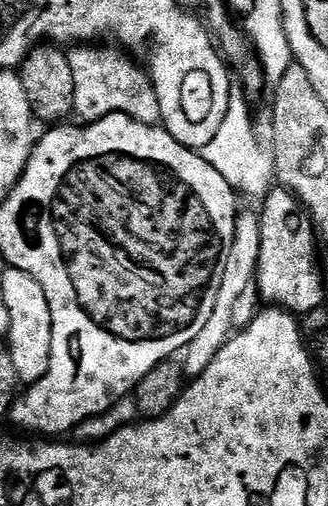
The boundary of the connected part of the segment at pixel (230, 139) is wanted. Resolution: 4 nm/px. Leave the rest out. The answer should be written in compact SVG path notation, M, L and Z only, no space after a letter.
M237 96L230 97L227 116L223 120L219 132L215 132L215 140L211 140L211 144L205 146L203 157L207 164L211 164L215 168L215 172L219 172L219 176L223 176L223 180L227 180L227 184L233 186L234 191L240 192L242 195L244 195L243 193L250 194L251 197L261 200L275 186L273 151L266 143L264 146L263 143L257 142L257 134L253 131L253 118L249 115L249 106L244 102L246 99L241 98L237 98Z

